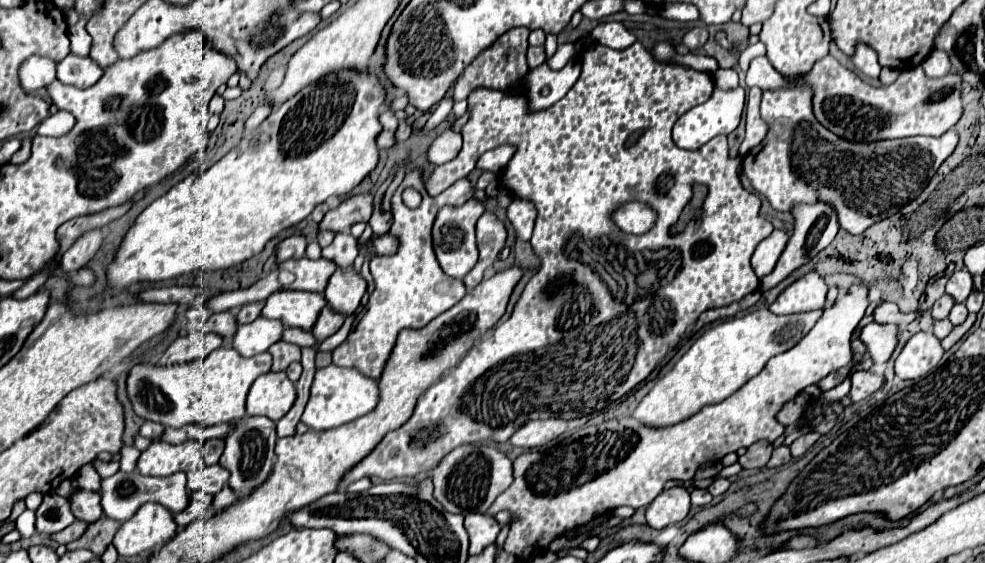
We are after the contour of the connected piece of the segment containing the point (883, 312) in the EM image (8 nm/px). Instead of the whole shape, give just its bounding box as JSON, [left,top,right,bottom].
[874,302,922,326]

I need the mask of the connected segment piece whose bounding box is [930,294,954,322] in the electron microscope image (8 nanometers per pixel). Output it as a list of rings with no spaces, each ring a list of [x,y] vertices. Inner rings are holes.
[[[944,294],[934,306],[932,306],[932,320],[936,322],[936,320],[944,320],[948,314],[950,314],[950,310],[952,310],[952,306],[954,306],[954,300],[948,300],[948,294]]]

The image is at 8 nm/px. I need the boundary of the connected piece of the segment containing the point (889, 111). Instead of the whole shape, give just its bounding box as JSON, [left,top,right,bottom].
[810,56,962,142]

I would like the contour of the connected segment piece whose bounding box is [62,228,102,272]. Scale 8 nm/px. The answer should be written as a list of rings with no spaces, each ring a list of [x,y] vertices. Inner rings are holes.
[[[100,228],[86,232],[68,252],[62,254],[62,270],[64,272],[76,272],[76,270],[88,268],[90,260],[96,256],[100,244],[102,244]]]

